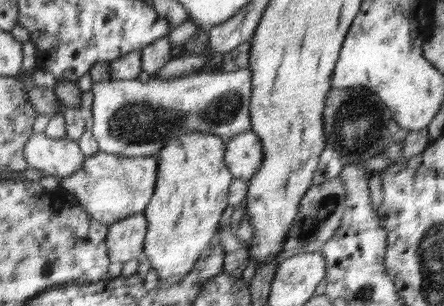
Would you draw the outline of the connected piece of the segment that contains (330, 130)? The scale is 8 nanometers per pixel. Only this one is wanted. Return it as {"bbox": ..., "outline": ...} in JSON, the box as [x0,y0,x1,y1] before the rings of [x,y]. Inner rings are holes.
{"bbox":[322,86,392,154],"outline":[[[355,86],[331,88],[324,103],[322,118],[326,145],[334,148],[338,154],[360,154],[378,142],[382,128],[390,122],[392,113],[372,89]]]}

